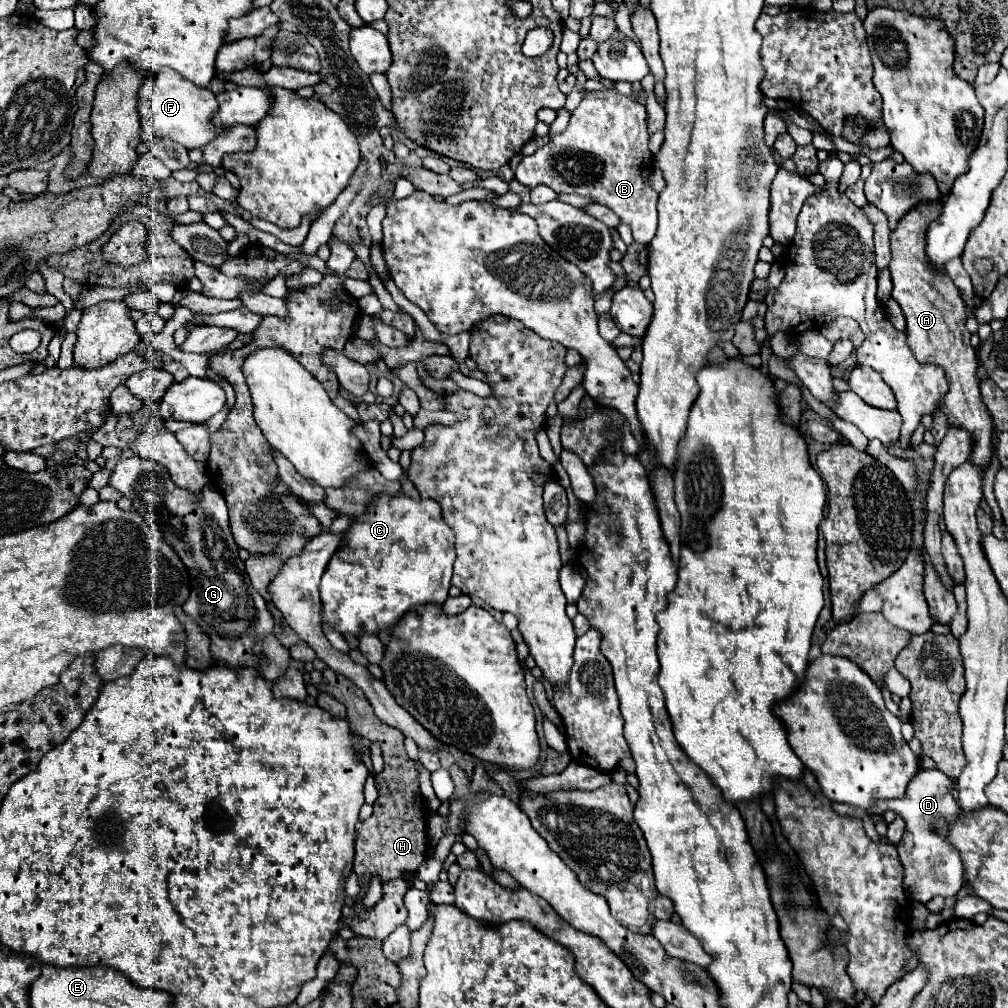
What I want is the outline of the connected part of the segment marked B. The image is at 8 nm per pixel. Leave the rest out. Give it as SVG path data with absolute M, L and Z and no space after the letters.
M616 88L588 92L576 112L570 116L568 128L554 136L532 156L524 156L514 178L526 188L538 184L550 186L554 192L590 196L614 210L622 222L632 226L638 244L650 244L656 234L656 200L658 192L650 186L650 170L654 166L648 150L646 110L636 98L620 94Z

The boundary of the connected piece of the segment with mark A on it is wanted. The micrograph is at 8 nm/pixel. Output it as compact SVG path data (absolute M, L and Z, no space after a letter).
M940 202L918 204L914 212L908 212L898 228L890 236L892 262L890 274L894 282L892 298L900 304L906 318L906 342L918 362L936 364L944 368L948 380L948 392L940 400L940 412L948 418L952 428L962 428L972 436L970 460L980 462L976 466L988 468L994 456L994 426L990 412L980 398L978 380L978 358L976 350L970 346L970 332L966 328L968 310L960 298L958 288L952 284L950 276L942 268L934 268L926 258L926 230L942 212Z

